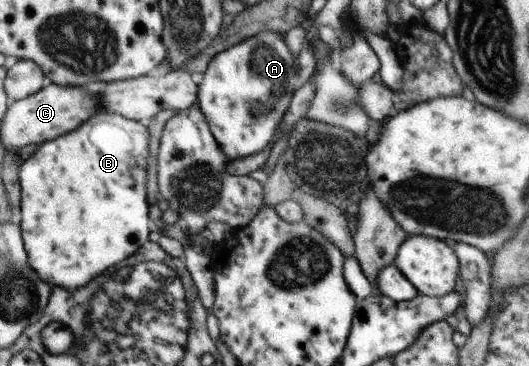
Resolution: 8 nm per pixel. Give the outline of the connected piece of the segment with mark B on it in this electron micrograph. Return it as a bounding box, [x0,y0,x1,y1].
[19,112,149,290]

